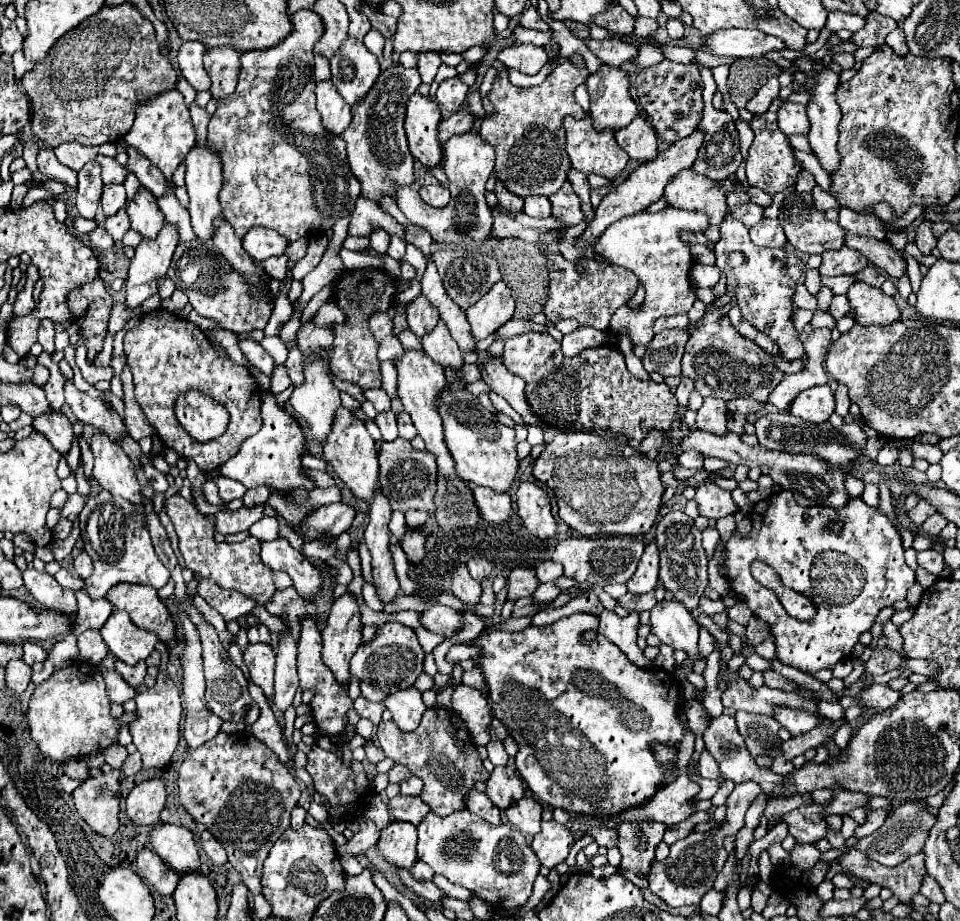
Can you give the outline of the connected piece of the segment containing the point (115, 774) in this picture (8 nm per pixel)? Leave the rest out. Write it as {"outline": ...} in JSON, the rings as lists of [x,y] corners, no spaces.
{"outline":[[[120,769],[88,777],[74,793],[74,805],[80,817],[98,835],[112,837],[120,829]]]}

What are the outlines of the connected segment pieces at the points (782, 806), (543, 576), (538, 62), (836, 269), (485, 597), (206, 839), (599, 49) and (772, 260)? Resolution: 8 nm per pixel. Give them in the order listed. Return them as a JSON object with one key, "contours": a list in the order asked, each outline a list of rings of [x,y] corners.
{"contours":[[[[798,795],[796,799],[772,799],[772,801],[766,805],[766,809],[764,809],[764,817],[766,817],[766,819],[776,817],[778,821],[782,821],[782,817],[784,817],[788,811],[792,811],[792,809],[796,809],[796,807],[800,807],[800,805],[804,805],[804,797],[802,797],[802,795]]],[[[544,561],[544,563],[540,563],[538,567],[536,567],[536,577],[542,581],[542,583],[546,583],[546,581],[556,581],[558,577],[562,577],[564,575],[564,567],[562,567],[562,563],[556,563],[556,561]]],[[[514,43],[498,53],[498,61],[508,69],[536,75],[548,63],[548,55],[544,47],[536,47],[532,43]]],[[[842,247],[838,251],[824,251],[822,253],[822,265],[820,265],[820,275],[850,275],[856,271],[862,271],[868,267],[868,259],[860,255],[856,249]]],[[[488,580],[481,582],[482,594],[480,597],[480,603],[486,606],[494,606],[495,594],[492,589],[492,583]]],[[[202,831],[200,843],[202,843],[204,853],[214,861],[214,865],[224,865],[224,863],[226,863],[226,851],[224,851],[224,847],[212,837],[212,833]]],[[[586,41],[586,45],[590,47],[590,51],[602,61],[602,63],[612,63],[612,65],[624,65],[624,63],[632,63],[638,55],[638,49],[632,45],[626,45],[622,41]]],[[[726,215],[726,219],[722,221],[720,234],[721,238],[714,247],[716,267],[726,273],[728,287],[734,289],[742,317],[758,331],[768,335],[780,347],[780,355],[784,359],[788,361],[802,359],[806,351],[792,323],[792,311],[796,307],[792,297],[804,273],[804,261],[798,257],[798,251],[756,247],[750,241],[748,227],[740,221],[734,221],[730,215]]]]}

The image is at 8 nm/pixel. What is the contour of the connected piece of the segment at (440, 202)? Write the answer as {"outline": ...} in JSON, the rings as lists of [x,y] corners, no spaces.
{"outline":[[[428,185],[428,187],[422,187],[420,189],[420,197],[424,199],[424,203],[428,203],[430,207],[436,207],[436,209],[442,209],[446,207],[446,203],[450,201],[450,191],[440,187],[440,185]]]}

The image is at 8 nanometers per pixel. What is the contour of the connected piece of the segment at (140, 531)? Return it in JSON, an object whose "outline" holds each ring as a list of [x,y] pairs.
{"outline":[[[100,489],[98,495],[86,499],[78,517],[84,551],[94,559],[94,573],[86,579],[86,591],[92,599],[106,597],[106,593],[118,583],[142,583],[156,589],[168,583],[170,571],[154,553],[142,505],[132,505],[126,499],[108,495],[108,491]]]}

